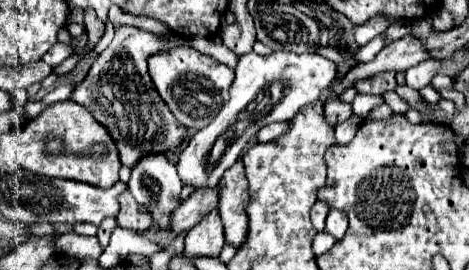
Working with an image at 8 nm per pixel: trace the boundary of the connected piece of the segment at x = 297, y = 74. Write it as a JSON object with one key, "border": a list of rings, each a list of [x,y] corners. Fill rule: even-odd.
{"border":[[[284,50],[272,52],[268,56],[260,56],[256,52],[240,54],[228,104],[206,128],[198,130],[190,138],[188,146],[178,156],[176,168],[184,186],[192,186],[194,190],[216,186],[222,174],[242,156],[242,150],[262,126],[290,120],[302,106],[316,102],[336,78],[336,72],[338,66],[320,54],[294,54]],[[274,84],[282,84],[282,96],[278,102],[272,102],[270,86]]]}

